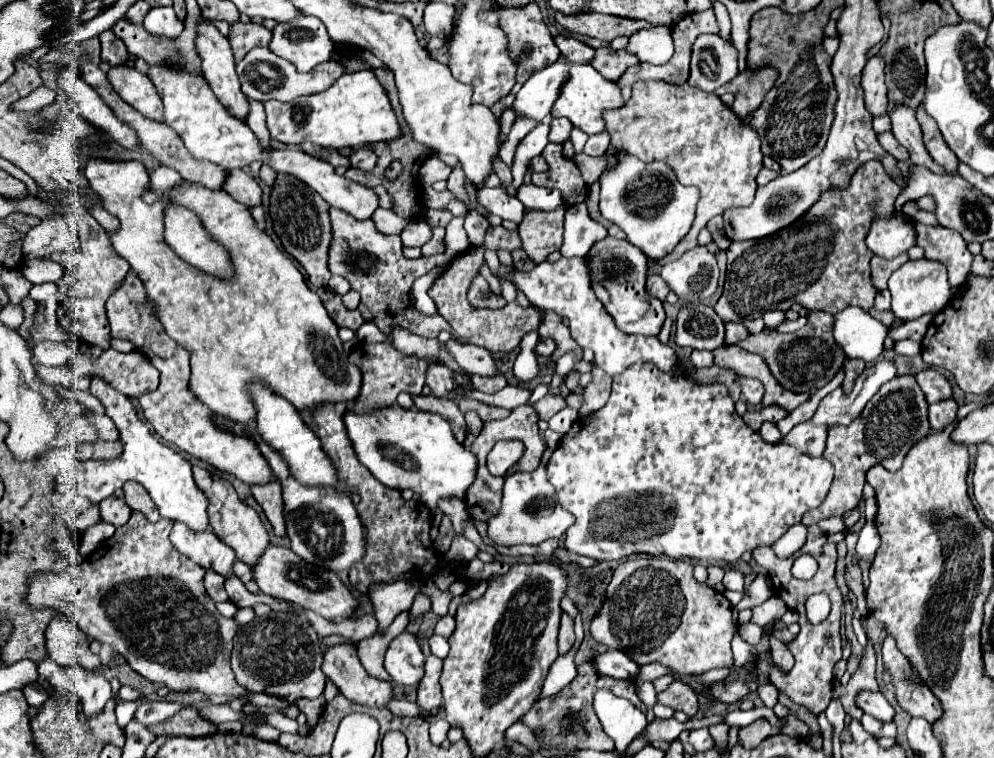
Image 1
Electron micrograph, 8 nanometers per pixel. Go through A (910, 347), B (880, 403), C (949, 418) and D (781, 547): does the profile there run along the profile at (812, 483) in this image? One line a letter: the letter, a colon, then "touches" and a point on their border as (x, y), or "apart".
A: apart
B: touches (828, 489)
C: apart
D: touches (785, 532)

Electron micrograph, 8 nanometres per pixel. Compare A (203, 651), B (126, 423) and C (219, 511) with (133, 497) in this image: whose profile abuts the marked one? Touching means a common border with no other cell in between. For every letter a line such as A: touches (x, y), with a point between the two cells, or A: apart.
A: touches (146, 517)
B: touches (147, 493)
C: apart

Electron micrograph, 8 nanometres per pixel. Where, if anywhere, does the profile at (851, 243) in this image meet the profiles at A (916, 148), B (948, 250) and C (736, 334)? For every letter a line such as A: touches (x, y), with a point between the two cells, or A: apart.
A: apart
B: apart
C: touches (735, 321)

